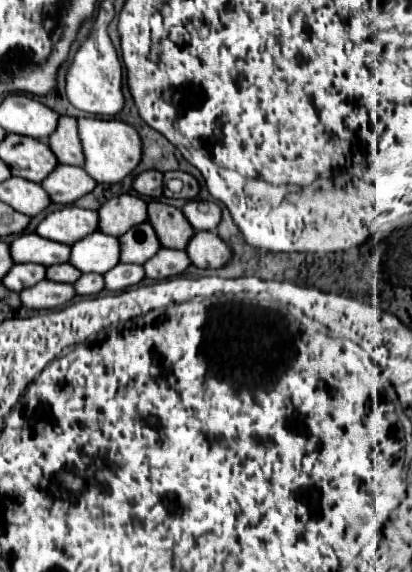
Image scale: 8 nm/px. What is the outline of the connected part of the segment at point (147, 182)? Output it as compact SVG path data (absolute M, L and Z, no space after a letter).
M154 169L144 171L142 175L138 175L138 177L134 179L134 189L136 189L140 195L144 195L144 197L160 199L160 197L162 197L162 187L164 187L162 177L164 177L164 175L162 175L160 171L154 171Z

